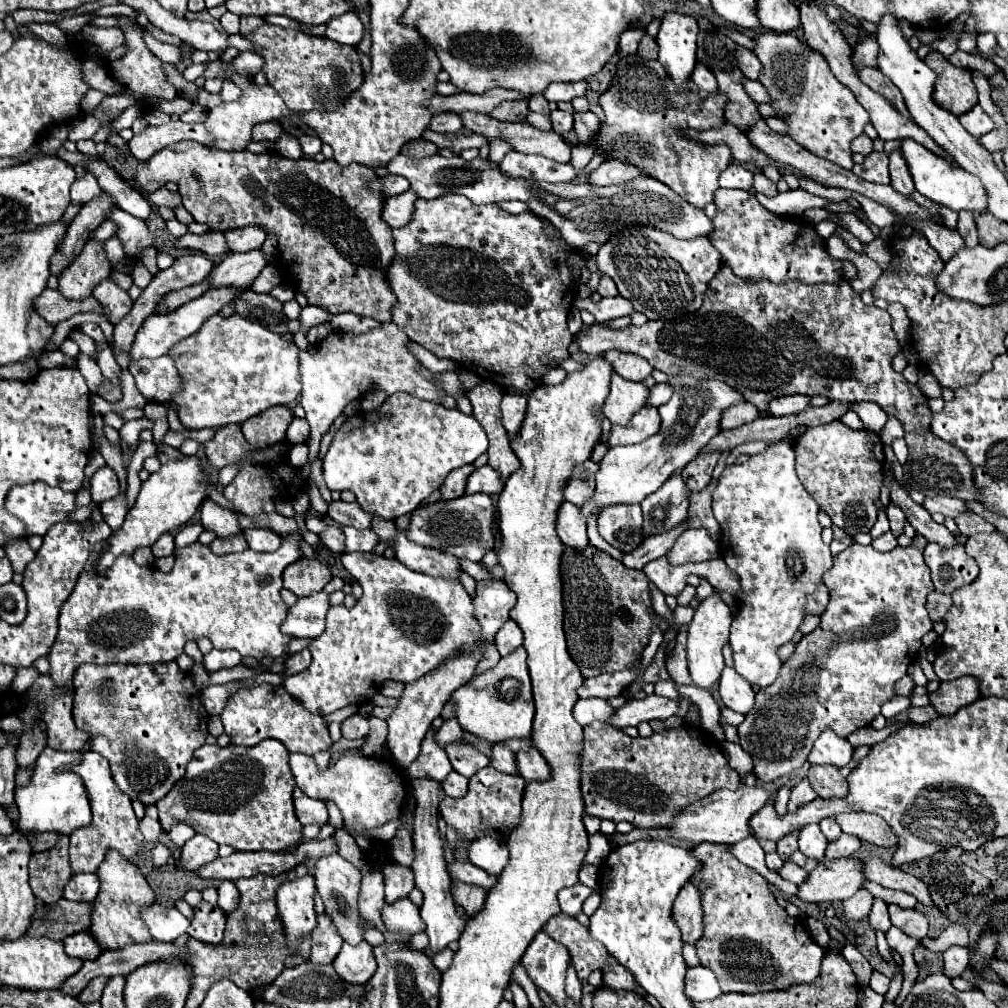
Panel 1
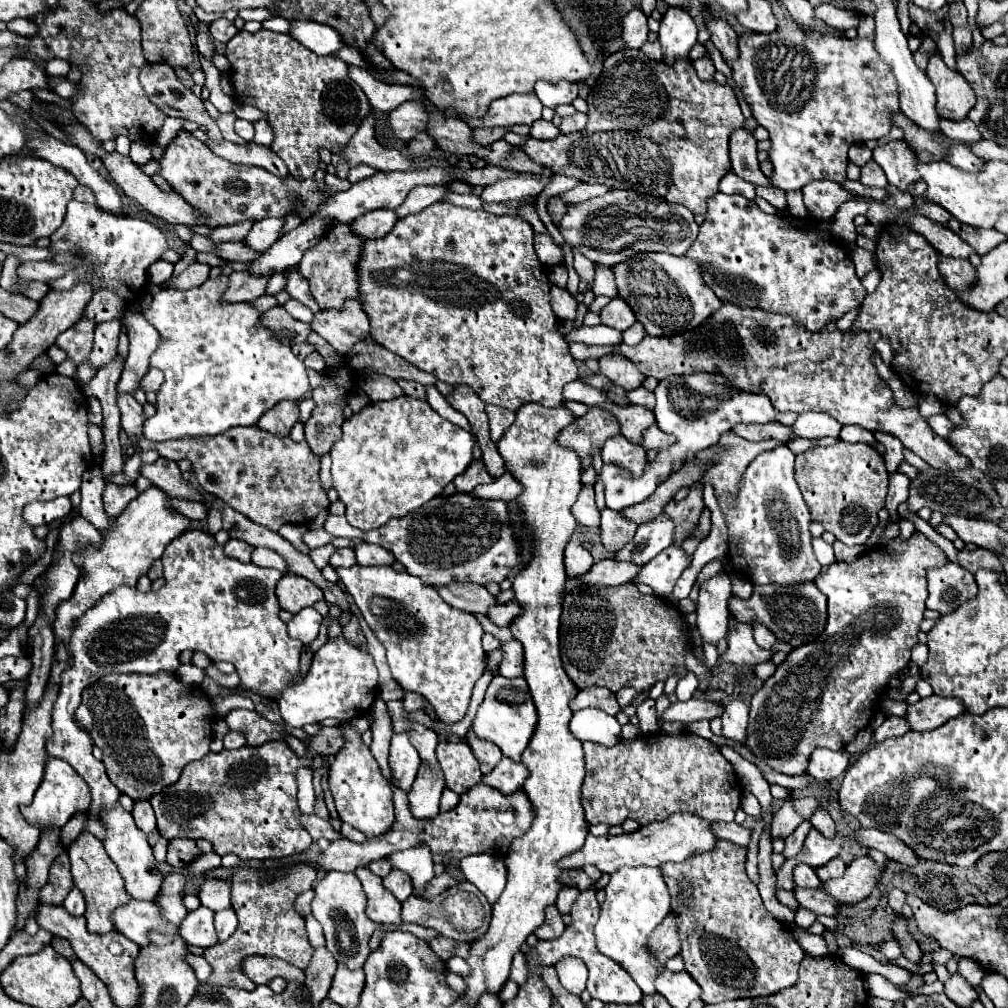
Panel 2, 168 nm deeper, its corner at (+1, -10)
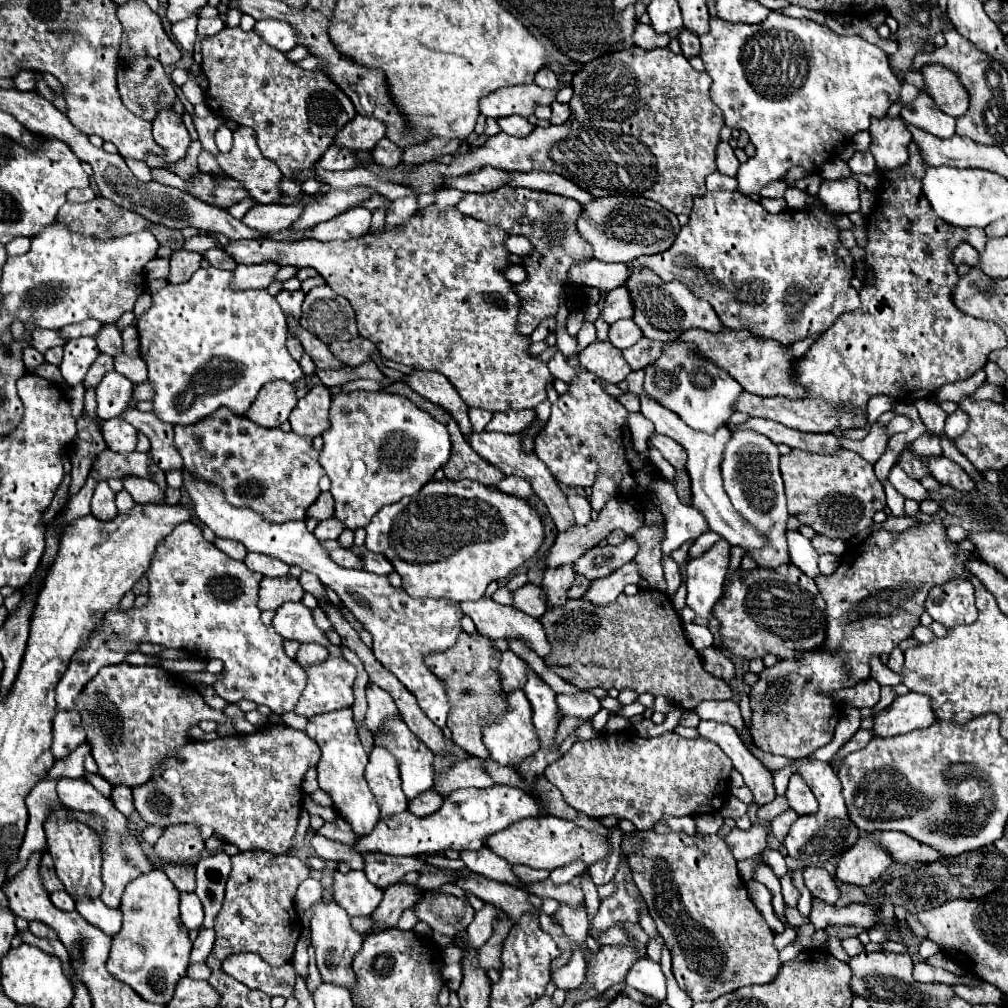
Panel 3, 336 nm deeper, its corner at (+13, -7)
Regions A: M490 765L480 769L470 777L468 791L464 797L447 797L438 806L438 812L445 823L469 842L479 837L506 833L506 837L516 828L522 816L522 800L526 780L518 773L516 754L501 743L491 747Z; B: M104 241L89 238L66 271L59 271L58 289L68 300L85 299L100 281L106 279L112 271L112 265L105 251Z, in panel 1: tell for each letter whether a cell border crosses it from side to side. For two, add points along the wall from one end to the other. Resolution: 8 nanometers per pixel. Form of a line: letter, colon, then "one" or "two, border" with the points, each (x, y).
A: two, border (490, 765), (507, 774), (518, 774)
B: one

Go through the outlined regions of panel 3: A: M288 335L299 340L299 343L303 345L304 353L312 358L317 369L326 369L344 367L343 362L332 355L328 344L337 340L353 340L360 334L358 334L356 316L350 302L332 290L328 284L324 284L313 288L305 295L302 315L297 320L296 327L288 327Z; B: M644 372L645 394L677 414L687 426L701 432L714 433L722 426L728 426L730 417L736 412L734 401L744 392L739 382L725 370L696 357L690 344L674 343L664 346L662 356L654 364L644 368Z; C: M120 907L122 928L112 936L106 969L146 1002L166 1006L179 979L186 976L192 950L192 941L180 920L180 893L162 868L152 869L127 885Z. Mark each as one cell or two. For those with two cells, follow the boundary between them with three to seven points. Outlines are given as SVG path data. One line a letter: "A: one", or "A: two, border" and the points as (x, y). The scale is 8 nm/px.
A: two, border (297, 324), (312, 333), (327, 344)
B: one
C: one

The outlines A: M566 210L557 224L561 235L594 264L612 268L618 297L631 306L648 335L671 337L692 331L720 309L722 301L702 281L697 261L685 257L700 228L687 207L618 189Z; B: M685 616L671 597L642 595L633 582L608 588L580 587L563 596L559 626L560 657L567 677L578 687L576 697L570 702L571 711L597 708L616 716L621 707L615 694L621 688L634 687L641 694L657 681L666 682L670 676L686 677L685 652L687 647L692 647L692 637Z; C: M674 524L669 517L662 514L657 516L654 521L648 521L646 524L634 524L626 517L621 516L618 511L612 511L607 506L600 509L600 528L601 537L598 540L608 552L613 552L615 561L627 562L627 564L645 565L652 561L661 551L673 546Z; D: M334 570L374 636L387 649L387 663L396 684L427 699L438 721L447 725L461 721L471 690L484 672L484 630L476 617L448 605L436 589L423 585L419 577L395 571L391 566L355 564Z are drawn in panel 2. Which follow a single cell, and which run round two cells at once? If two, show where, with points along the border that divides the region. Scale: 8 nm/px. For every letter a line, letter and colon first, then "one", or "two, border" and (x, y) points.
A: two, border (684, 256), (668, 252), (639, 252), (611, 267)
B: two, border (578, 690), (586, 686), (603, 686), (614, 694)
C: two, border (638, 526), (629, 542), (614, 553)
D: one

